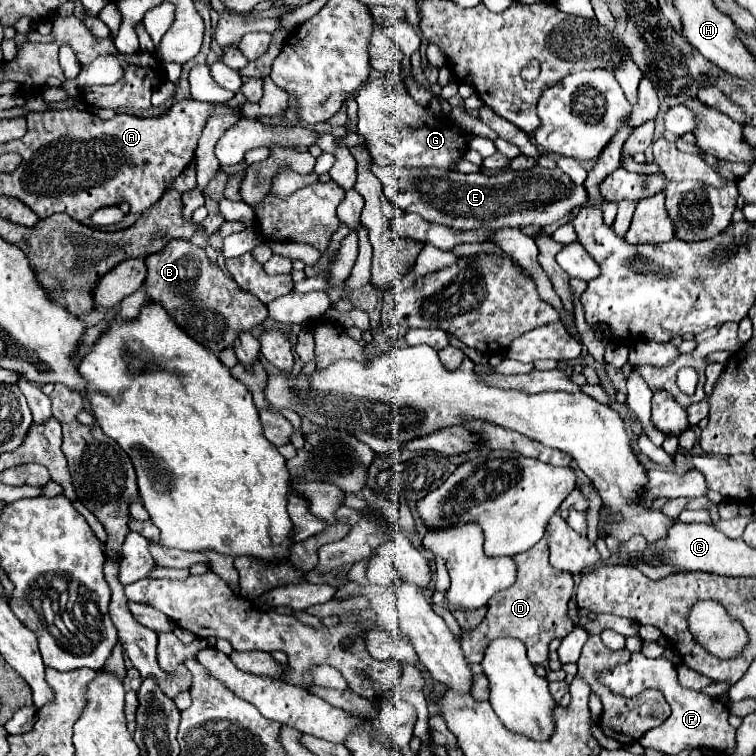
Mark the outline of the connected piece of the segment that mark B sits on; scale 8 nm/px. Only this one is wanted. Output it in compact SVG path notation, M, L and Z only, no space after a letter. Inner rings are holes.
M169 241L165 249L149 255L145 265L147 297L159 301L175 317L179 327L213 353L231 347L241 333L251 331L267 319L267 307L255 299L253 293L239 289L239 285L191 241Z

